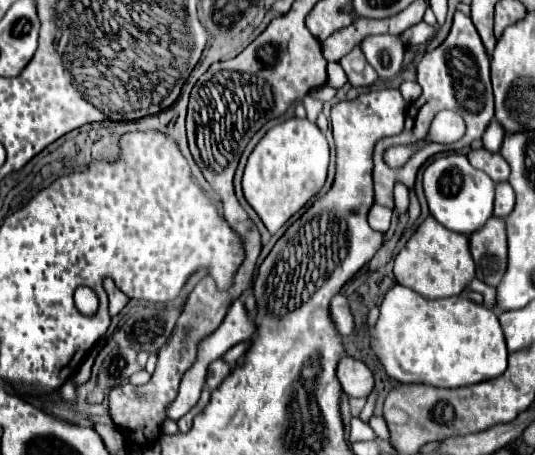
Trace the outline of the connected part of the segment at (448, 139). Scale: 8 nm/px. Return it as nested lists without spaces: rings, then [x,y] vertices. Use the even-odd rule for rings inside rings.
[[[443,110],[435,116],[433,124],[431,124],[431,142],[437,144],[451,144],[461,140],[461,136],[465,136],[465,120],[463,116],[459,116],[459,112],[449,112]]]

